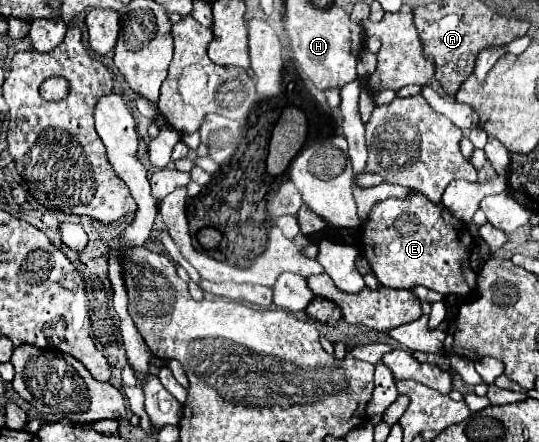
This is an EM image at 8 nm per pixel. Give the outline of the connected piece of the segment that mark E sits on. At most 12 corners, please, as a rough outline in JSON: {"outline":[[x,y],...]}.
{"outline":[[412,190],[372,208],[362,254],[382,286],[472,292],[474,238]]}

